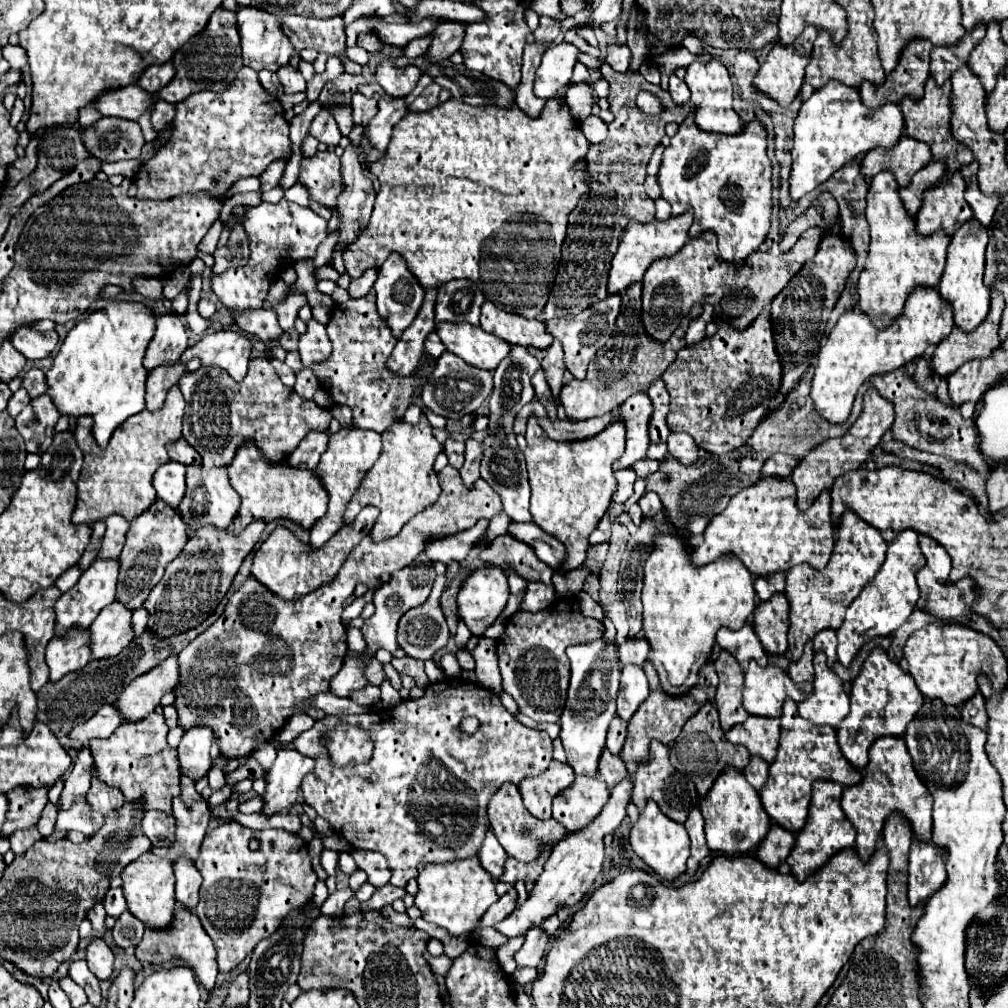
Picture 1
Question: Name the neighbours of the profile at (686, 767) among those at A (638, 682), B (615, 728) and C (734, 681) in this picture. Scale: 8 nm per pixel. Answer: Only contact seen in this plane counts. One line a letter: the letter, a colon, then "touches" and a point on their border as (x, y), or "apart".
A: apart
B: apart
C: touches (719, 716)

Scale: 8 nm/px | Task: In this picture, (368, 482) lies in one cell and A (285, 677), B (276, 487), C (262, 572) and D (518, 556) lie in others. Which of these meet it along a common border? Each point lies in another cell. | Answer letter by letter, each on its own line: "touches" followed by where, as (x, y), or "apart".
A: touches (413, 516)
B: apart
C: touches (377, 516)
D: apart

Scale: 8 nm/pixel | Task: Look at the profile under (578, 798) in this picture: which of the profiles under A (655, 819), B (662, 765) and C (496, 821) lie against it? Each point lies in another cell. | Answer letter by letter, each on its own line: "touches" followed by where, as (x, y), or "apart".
A: apart
B: apart
C: touches (560, 823)

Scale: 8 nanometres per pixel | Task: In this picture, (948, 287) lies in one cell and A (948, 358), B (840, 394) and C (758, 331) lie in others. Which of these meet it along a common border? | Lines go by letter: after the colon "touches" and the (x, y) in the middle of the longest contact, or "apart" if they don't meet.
A: touches (980, 321)
B: touches (948, 302)
C: apart

